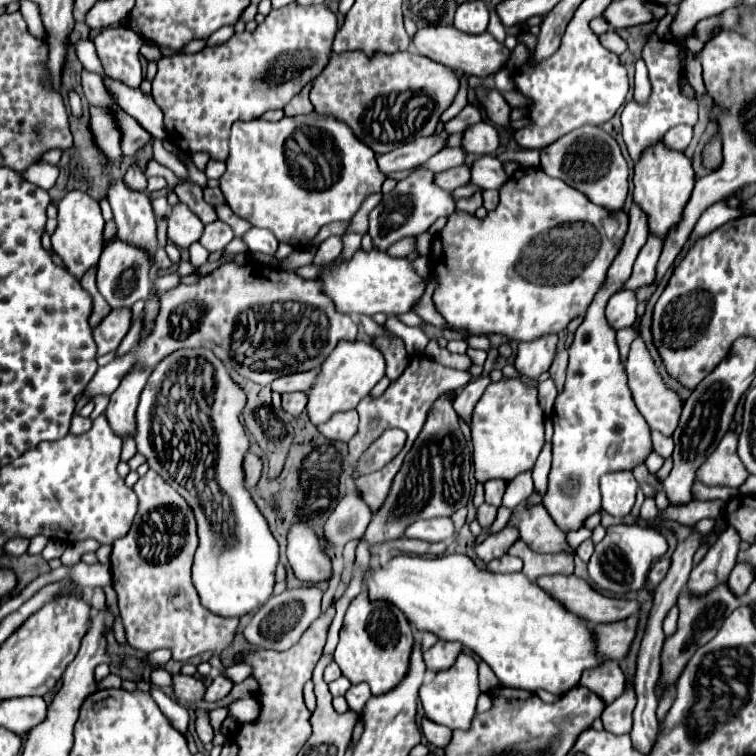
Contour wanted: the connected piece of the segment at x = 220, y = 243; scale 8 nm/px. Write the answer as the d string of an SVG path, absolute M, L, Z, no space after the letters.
M215 220L213 224L205 226L201 244L203 244L209 252L217 252L217 250L223 250L223 248L233 240L233 236L235 236L235 234L233 234L231 226L227 226L227 224L221 222L221 220Z

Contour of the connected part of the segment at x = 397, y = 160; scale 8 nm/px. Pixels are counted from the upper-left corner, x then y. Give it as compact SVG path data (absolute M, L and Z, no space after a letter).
M433 132L431 136L421 136L415 138L413 142L407 142L393 152L387 152L377 158L379 168L383 174L389 172L399 172L399 170L413 170L421 164L425 164L433 154L441 152L447 146L449 134L443 132Z

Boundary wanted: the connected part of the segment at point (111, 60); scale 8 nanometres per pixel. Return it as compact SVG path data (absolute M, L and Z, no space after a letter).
M125 26L105 28L95 38L95 48L109 78L115 78L131 88L139 88L143 74L139 64L139 48L143 40Z

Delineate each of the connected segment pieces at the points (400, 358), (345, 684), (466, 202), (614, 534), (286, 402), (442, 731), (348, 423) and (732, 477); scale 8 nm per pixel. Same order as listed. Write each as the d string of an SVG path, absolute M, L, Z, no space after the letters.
M393 336L391 338L379 338L375 340L375 346L381 348L385 360L387 360L387 378L393 382L397 380L399 372L403 372L409 364L409 354L405 350L405 344L401 338Z
M341 676L341 678L337 678L335 682L329 684L329 690L331 690L333 696L343 696L349 688L351 688L351 682L345 676Z
M475 192L471 198L459 198L457 200L457 210L467 210L471 214L475 214L475 210L481 206L481 192Z
M609 526L603 542L595 544L595 552L587 564L589 578L607 592L623 594L637 592L647 582L647 572L655 560L659 560L667 552L667 540L659 530L641 528L641 526Z
M303 392L281 394L281 406L291 416L299 416L305 410L305 406L307 406L307 394L303 394Z
M427 718L421 722L421 730L423 730L425 738L429 740L429 744L433 744L437 748L445 748L445 744L451 740L451 734L453 734L447 726L439 726Z
M355 410L337 412L335 416L331 416L331 420L319 426L319 432L323 432L323 436L327 436L329 440L349 442L357 432L357 422L359 422L359 416Z
M729 430L723 436L717 450L697 470L697 480L703 482L705 486L739 488L745 482L747 476L749 474L743 468L743 462L739 460L739 456L737 456L735 430Z

